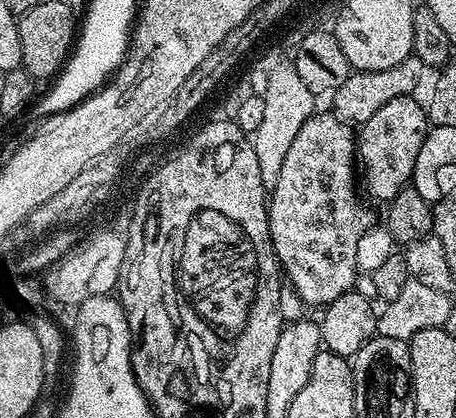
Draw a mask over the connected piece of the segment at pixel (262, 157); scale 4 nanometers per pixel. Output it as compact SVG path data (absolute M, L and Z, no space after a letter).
M283 60L270 70L261 97L264 100L264 120L250 139L253 152L256 153L256 160L259 161L261 182L269 190L276 184L285 153L295 140L296 133L303 127L304 120L315 113L316 96L304 84L304 80L300 79L300 74L296 71L294 64Z

